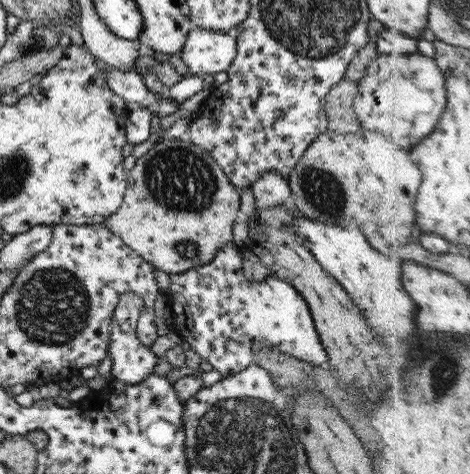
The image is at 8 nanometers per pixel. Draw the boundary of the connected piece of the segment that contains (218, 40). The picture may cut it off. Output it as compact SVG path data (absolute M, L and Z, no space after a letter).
M195 28L186 35L184 46L182 47L182 60L187 66L188 73L191 76L215 75L221 71L227 71L235 56L236 39L231 32L223 33L222 31L211 31L210 29Z

